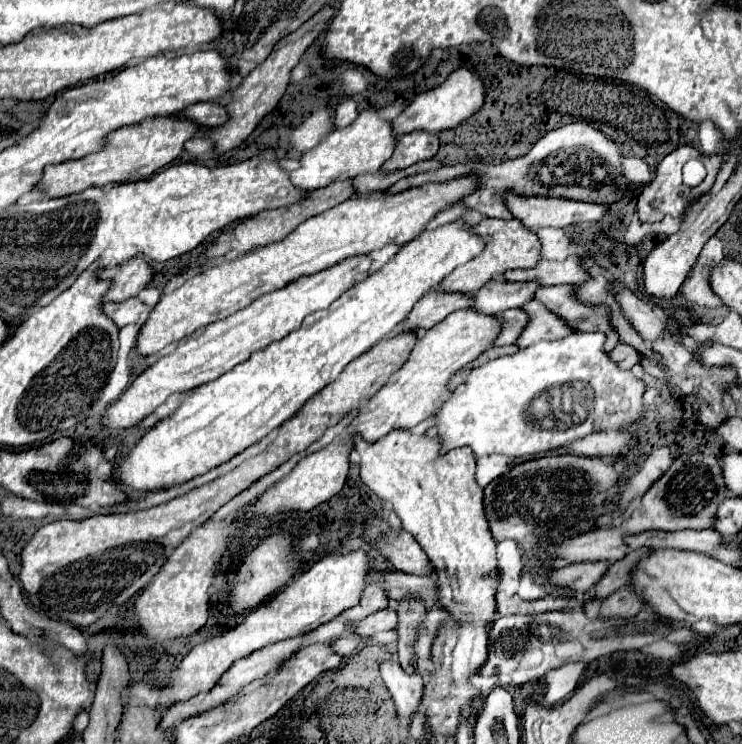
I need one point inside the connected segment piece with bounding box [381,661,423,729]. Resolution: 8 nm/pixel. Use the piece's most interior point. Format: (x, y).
(407, 690)

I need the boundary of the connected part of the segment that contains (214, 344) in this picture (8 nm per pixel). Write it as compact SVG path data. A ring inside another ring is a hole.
M355 255L347 261L339 261L335 269L323 269L323 273L291 281L291 285L271 291L255 299L245 309L239 309L225 319L207 325L201 335L189 337L187 341L183 339L173 351L161 355L151 367L137 375L137 379L125 389L125 393L105 411L105 429L113 431L133 427L135 423L151 415L161 403L165 403L169 395L209 383L233 369L237 363L245 361L253 351L259 351L269 343L283 339L287 333L299 329L307 315L327 309L339 295L351 289L361 275L367 275L371 271L371 263L371 257L367 255Z

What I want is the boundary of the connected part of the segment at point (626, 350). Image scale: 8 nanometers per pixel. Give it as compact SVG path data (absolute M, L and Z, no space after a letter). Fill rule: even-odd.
M619 343L619 345L609 353L609 357L611 357L613 361L617 361L621 369L629 369L629 367L633 367L633 365L637 365L637 363L641 361L641 353L639 353L635 347L627 345L627 343Z

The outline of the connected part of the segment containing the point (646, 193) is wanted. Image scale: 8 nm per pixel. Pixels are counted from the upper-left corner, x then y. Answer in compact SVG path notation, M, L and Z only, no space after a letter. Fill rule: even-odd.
M689 145L677 147L677 151L669 153L669 155L659 163L659 167L657 167L657 177L655 177L649 185L643 187L643 191L641 191L641 195L639 195L639 201L637 201L639 219L641 219L643 223L653 223L653 221L661 221L665 215L681 217L681 215L683 215L683 209L687 209L687 205L691 205L693 201L697 201L701 195L705 195L705 193L711 189L711 185L715 183L715 175L717 175L717 171L719 171L721 163L723 163L723 155L705 157L705 155L701 155L697 149L693 149L693 147L689 147ZM689 159L699 159L699 161L705 165L705 169L707 169L705 181L703 181L699 187L693 187L693 189L687 187L687 185L681 181L681 169L683 169L683 165L685 165Z

